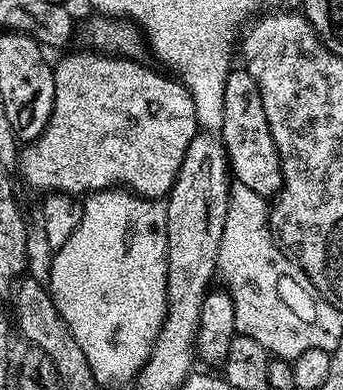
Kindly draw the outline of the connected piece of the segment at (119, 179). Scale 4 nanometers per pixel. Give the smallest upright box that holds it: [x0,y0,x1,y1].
[17,52,197,200]

